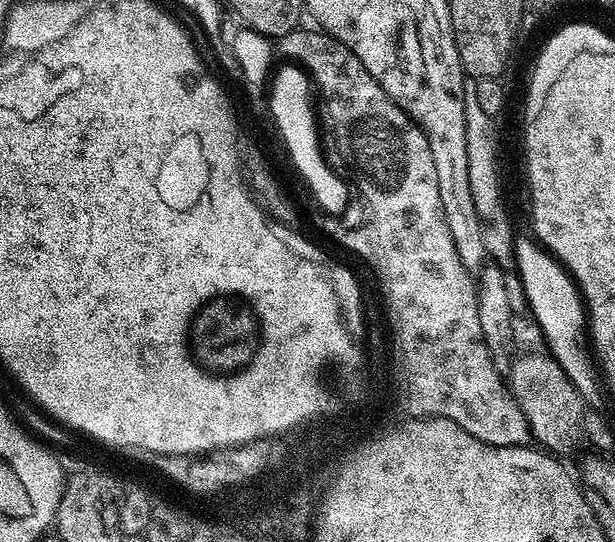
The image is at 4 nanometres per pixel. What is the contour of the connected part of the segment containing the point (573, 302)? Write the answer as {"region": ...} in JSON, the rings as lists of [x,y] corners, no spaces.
{"region":[[[516,237],[513,253],[515,252],[515,262],[519,265],[517,273],[523,283],[524,292],[527,293],[531,315],[540,326],[542,341],[547,341],[546,349],[551,357],[557,364],[561,364],[565,376],[573,380],[584,399],[591,400],[598,396],[599,386],[595,383],[596,367],[593,365],[589,342],[585,337],[585,306],[581,295],[570,273],[538,241],[528,238]]]}

